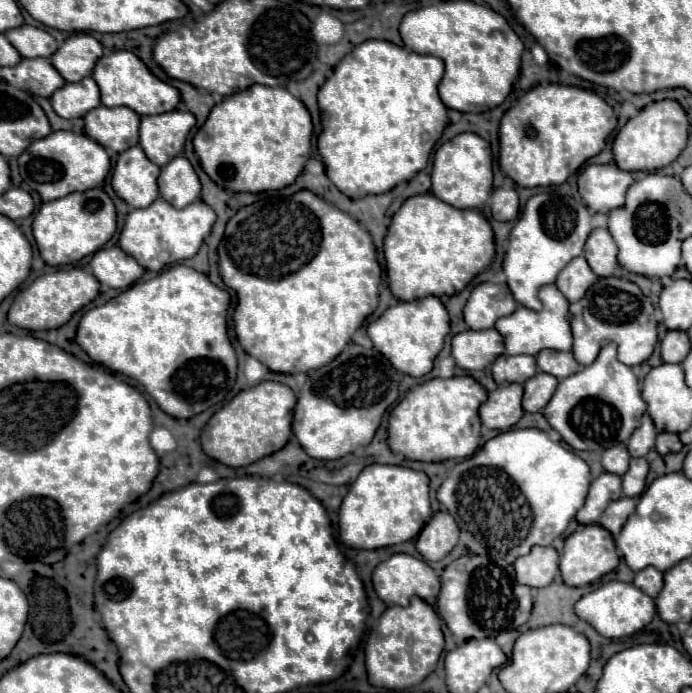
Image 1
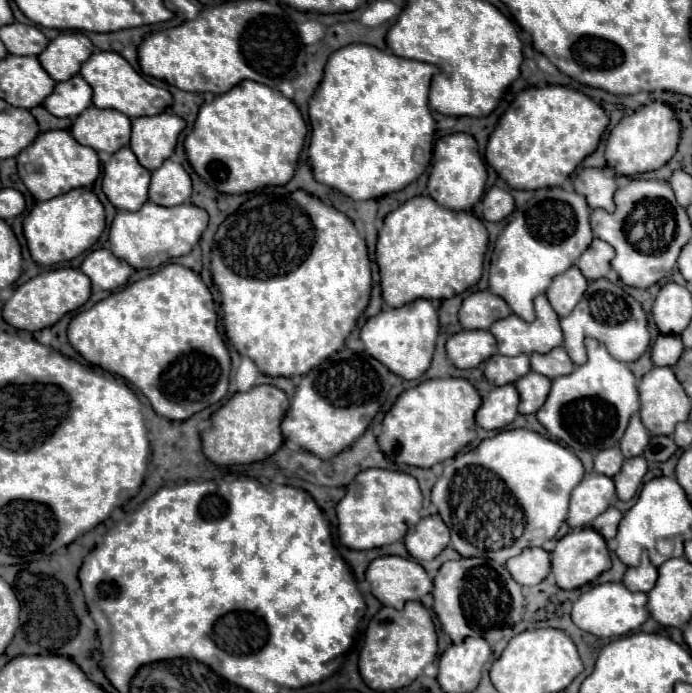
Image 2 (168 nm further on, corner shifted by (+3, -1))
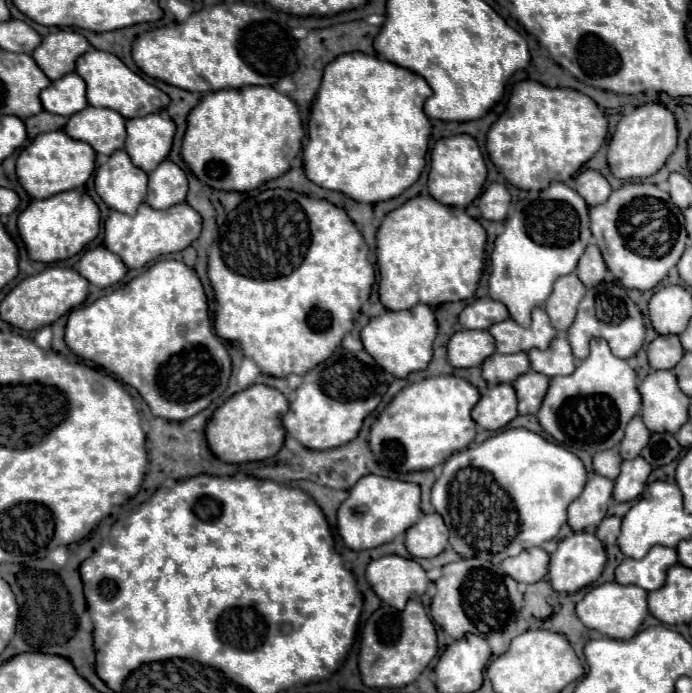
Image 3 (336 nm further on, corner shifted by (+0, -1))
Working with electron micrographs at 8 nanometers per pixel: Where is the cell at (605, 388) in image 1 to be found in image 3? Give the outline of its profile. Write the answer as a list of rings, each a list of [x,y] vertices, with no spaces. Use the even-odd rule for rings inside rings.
[[[604,339],[590,341],[590,355],[580,361],[576,371],[566,377],[552,377],[538,421],[548,435],[570,449],[582,449],[590,455],[618,447],[628,421],[640,411],[636,371],[620,357],[612,355]]]

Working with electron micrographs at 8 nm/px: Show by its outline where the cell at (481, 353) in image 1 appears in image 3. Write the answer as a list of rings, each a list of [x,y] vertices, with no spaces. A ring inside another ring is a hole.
[[[458,331],[448,341],[448,361],[452,367],[478,367],[494,353],[494,339],[488,331]]]

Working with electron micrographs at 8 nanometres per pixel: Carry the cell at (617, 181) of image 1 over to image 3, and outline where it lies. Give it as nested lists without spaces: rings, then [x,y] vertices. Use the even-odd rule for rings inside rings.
[[[584,169],[576,175],[572,187],[584,197],[584,201],[594,207],[594,205],[600,205],[600,203],[606,203],[608,201],[608,195],[612,193],[612,187],[610,183],[606,181],[606,177],[598,171],[592,171],[592,169]]]

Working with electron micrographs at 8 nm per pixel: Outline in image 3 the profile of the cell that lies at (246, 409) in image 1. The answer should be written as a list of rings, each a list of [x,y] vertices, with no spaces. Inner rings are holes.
[[[252,385],[220,405],[206,425],[210,451],[224,463],[248,463],[274,457],[284,445],[282,415],[288,411],[286,397],[268,385]]]

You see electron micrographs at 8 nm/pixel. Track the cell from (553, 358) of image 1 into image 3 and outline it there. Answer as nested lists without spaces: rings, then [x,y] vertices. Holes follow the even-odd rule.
[[[560,337],[554,339],[546,351],[532,349],[528,353],[528,357],[530,357],[532,369],[542,375],[548,375],[548,377],[570,375],[576,369],[576,361],[570,351],[570,345],[566,339],[560,339]]]

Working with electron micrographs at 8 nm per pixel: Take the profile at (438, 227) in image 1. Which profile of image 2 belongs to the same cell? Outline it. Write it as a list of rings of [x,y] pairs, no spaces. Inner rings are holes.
[[[417,195],[385,217],[377,239],[377,265],[385,305],[403,307],[413,299],[451,299],[473,287],[483,273],[485,225],[467,211],[451,211]]]

